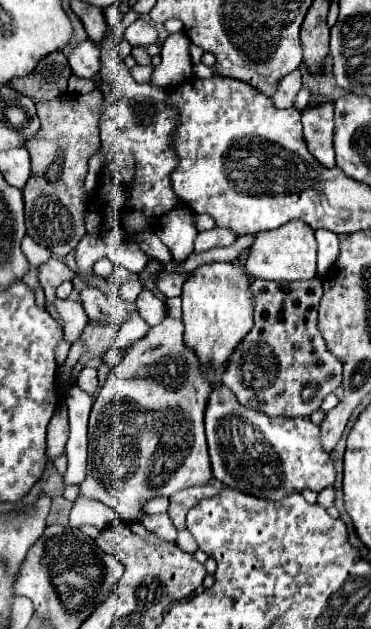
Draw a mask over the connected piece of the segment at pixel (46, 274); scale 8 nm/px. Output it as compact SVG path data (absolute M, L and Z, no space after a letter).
M49 259L45 265L41 265L39 269L39 283L45 289L45 307L49 311L49 315L57 321L59 327L63 327L63 319L59 317L57 309L55 309L55 289L63 283L63 281L71 281L73 279L73 271L57 259Z

